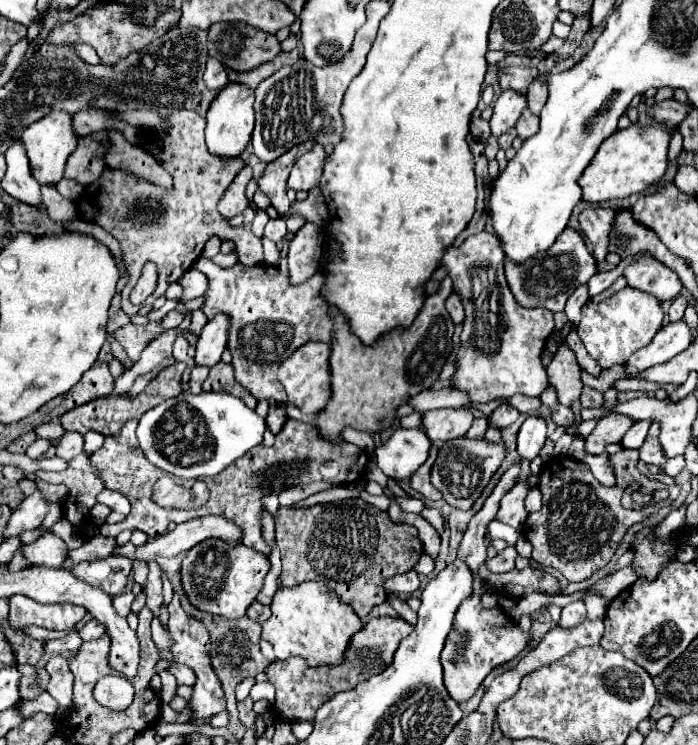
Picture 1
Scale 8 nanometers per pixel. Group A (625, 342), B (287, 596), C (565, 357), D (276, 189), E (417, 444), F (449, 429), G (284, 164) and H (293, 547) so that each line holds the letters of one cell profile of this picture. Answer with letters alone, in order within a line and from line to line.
A
B
C
D G
E
F
H

